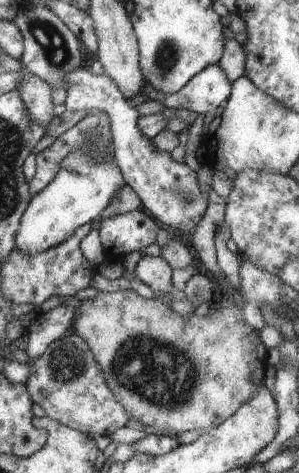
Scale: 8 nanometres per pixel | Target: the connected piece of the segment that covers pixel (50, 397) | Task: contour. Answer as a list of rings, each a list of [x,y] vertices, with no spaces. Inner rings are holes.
[[[74,332],[53,341],[47,352],[29,364],[32,371],[25,382],[28,393],[55,422],[93,436],[107,436],[129,422],[131,415],[109,388],[91,347]]]

